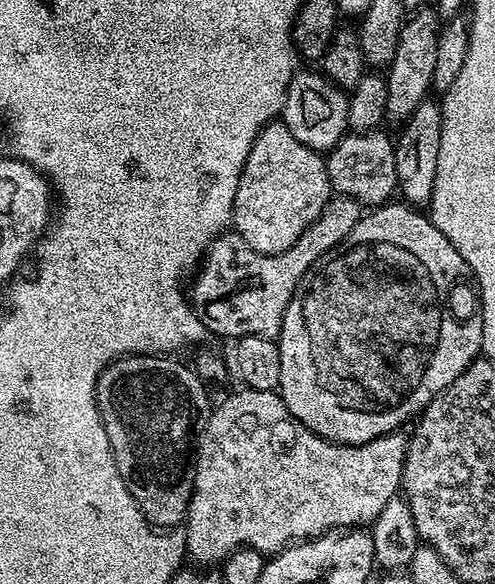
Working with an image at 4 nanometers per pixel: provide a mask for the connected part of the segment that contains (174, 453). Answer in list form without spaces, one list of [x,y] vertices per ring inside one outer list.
[[[124,355],[122,359],[116,359],[105,370],[99,374],[98,381],[95,382],[95,404],[99,410],[101,421],[105,425],[107,434],[107,445],[111,452],[115,454],[115,468],[127,486],[127,492],[133,497],[133,501],[141,509],[141,513],[151,522],[151,526],[160,529],[175,529],[186,520],[187,510],[191,494],[195,488],[195,449],[199,434],[207,424],[207,418],[213,410],[213,399],[207,396],[208,384],[204,382],[198,371],[187,367],[183,363],[174,363],[174,358],[158,355]]]

